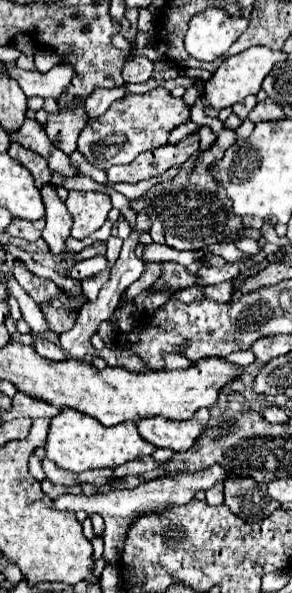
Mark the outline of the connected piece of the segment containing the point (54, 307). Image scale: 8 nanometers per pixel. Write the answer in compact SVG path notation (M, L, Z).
M59 300L41 304L41 310L43 310L45 316L47 316L47 326L49 326L49 330L53 330L53 332L57 332L57 334L71 330L73 324L75 324L75 316L67 314L67 312L63 310L63 304L61 304Z

